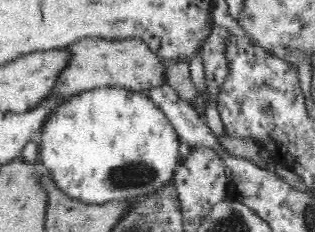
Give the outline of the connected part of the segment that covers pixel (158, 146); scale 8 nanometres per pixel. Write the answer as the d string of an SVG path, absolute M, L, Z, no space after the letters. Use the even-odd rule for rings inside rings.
M124 87L79 92L63 101L37 138L38 159L61 190L85 203L145 197L169 183L182 158L179 134L148 93Z

